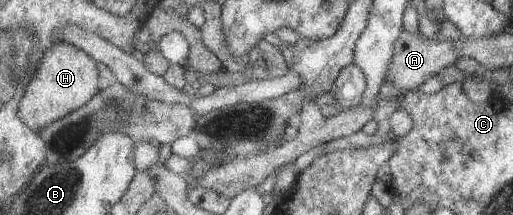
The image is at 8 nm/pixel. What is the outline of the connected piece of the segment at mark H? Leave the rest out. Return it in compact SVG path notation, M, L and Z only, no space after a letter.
M61 41L46 52L44 62L21 102L21 116L26 124L40 133L48 124L92 102L105 84L96 58L76 44Z

